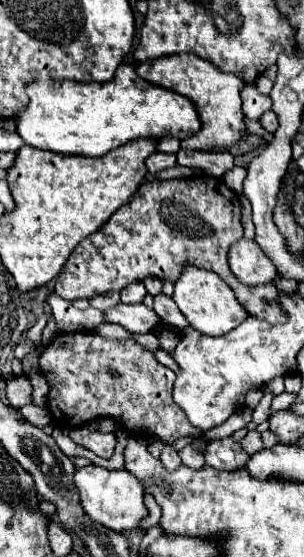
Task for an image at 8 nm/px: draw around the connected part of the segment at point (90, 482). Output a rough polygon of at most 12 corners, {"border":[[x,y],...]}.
{"border":[[90,464],[74,484],[84,512],[128,532],[148,516],[144,488],[126,470]]}

